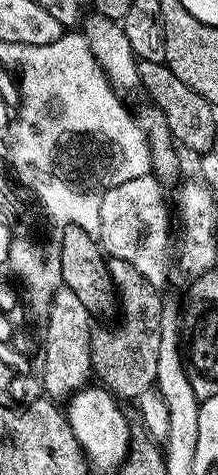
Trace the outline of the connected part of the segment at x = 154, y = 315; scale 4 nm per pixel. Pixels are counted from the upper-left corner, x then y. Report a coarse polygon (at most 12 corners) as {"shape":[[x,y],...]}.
{"shape":[[109,264],[123,321],[91,338],[94,375],[134,401],[158,378],[160,289]]}

